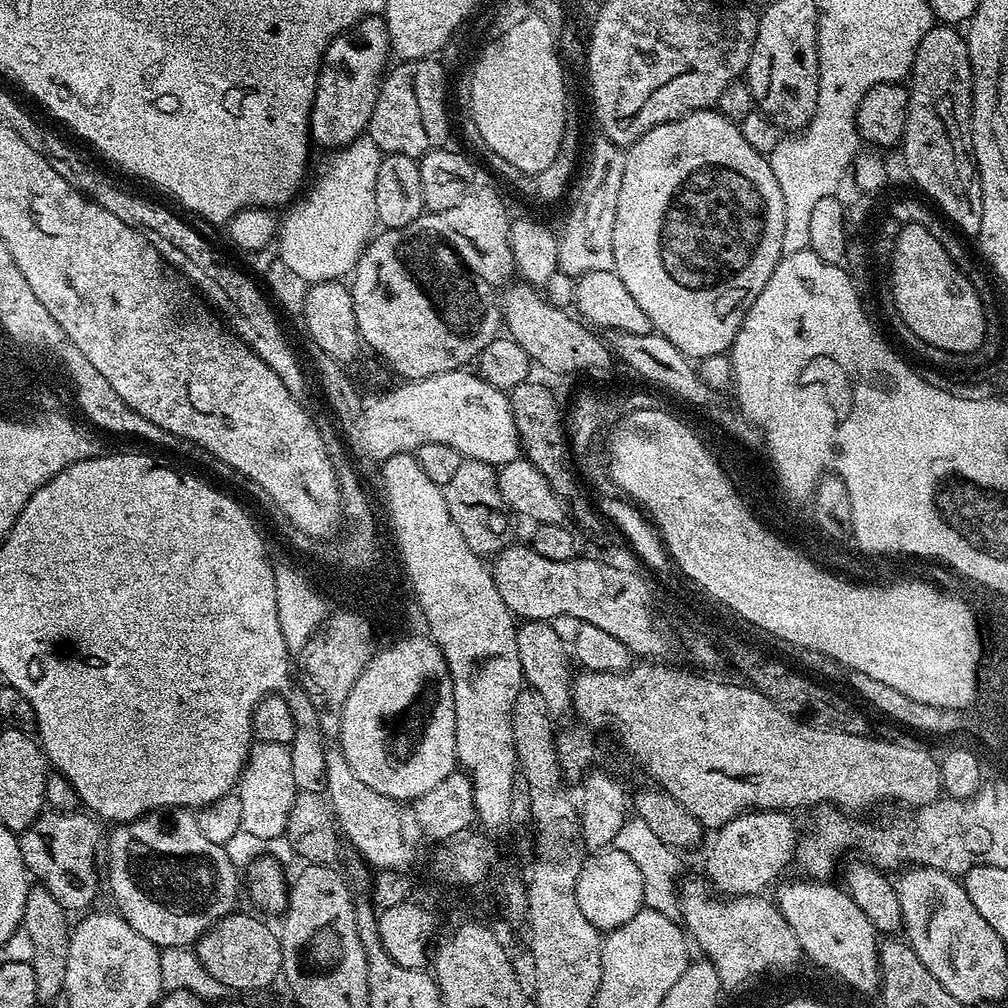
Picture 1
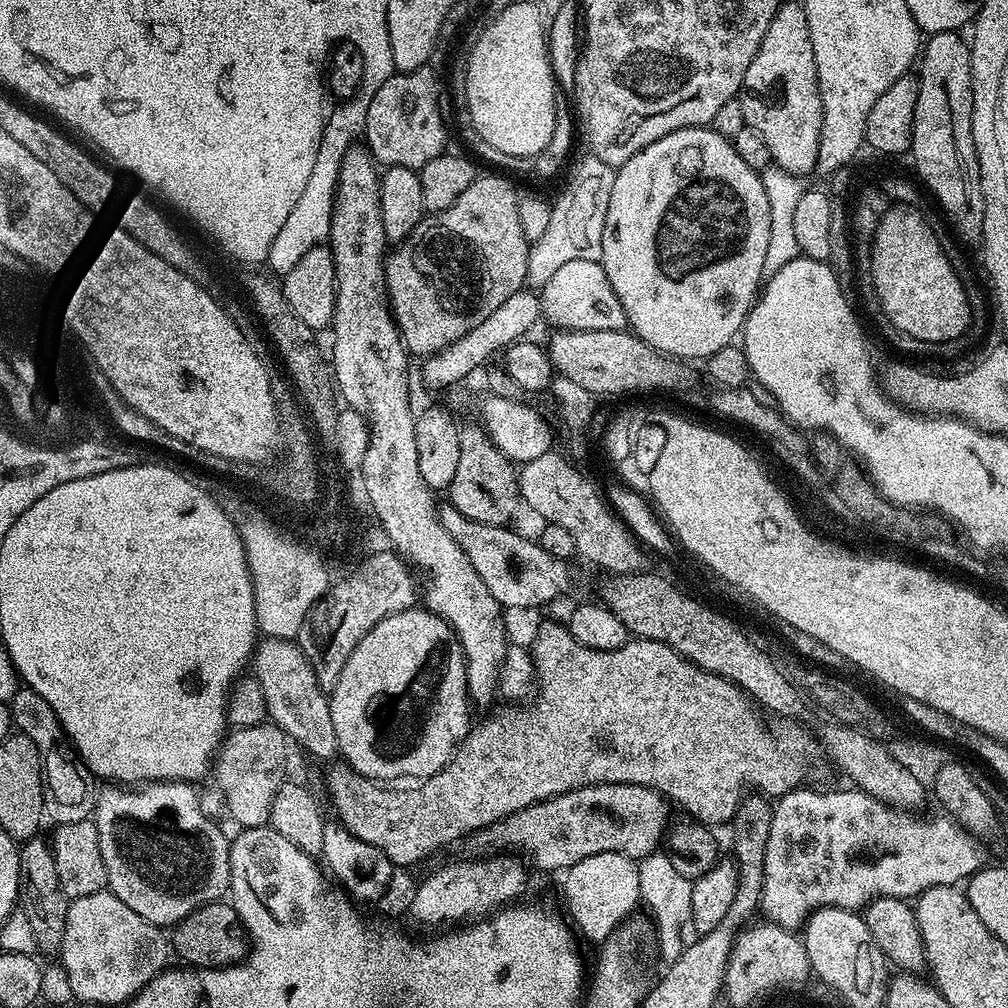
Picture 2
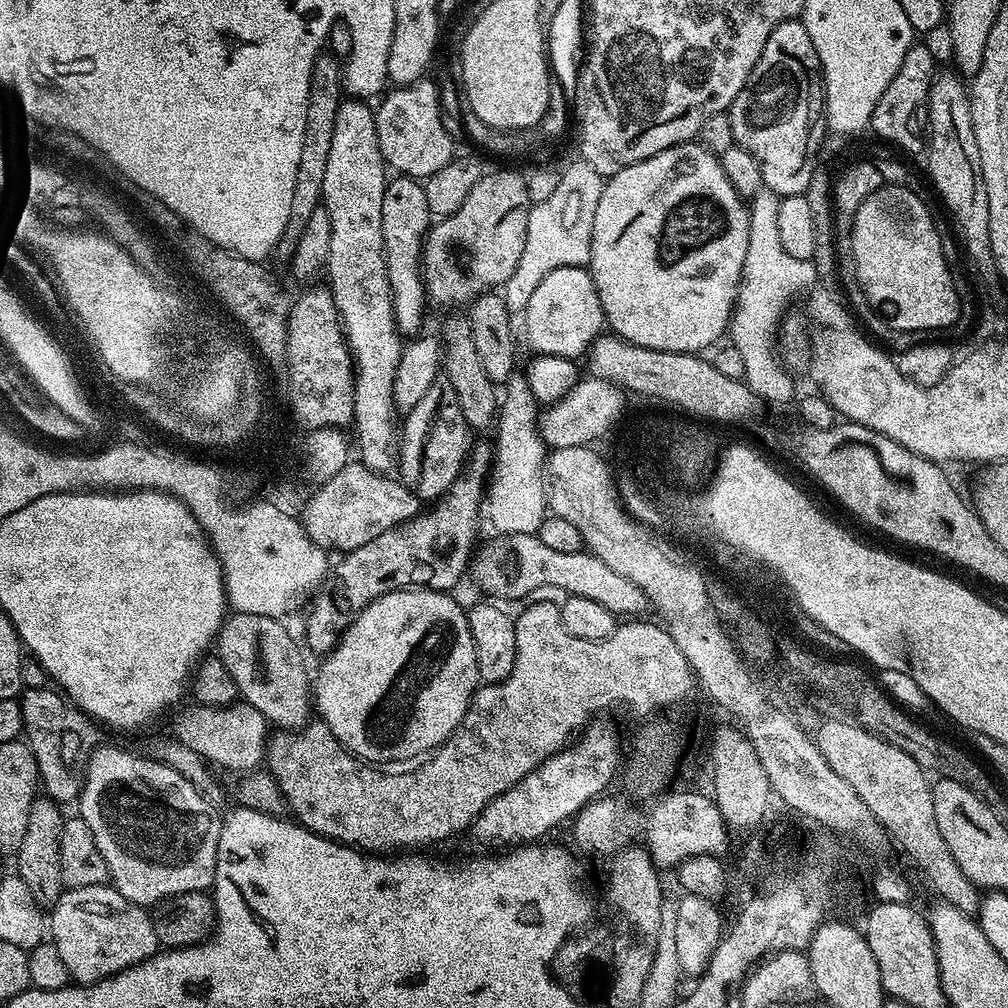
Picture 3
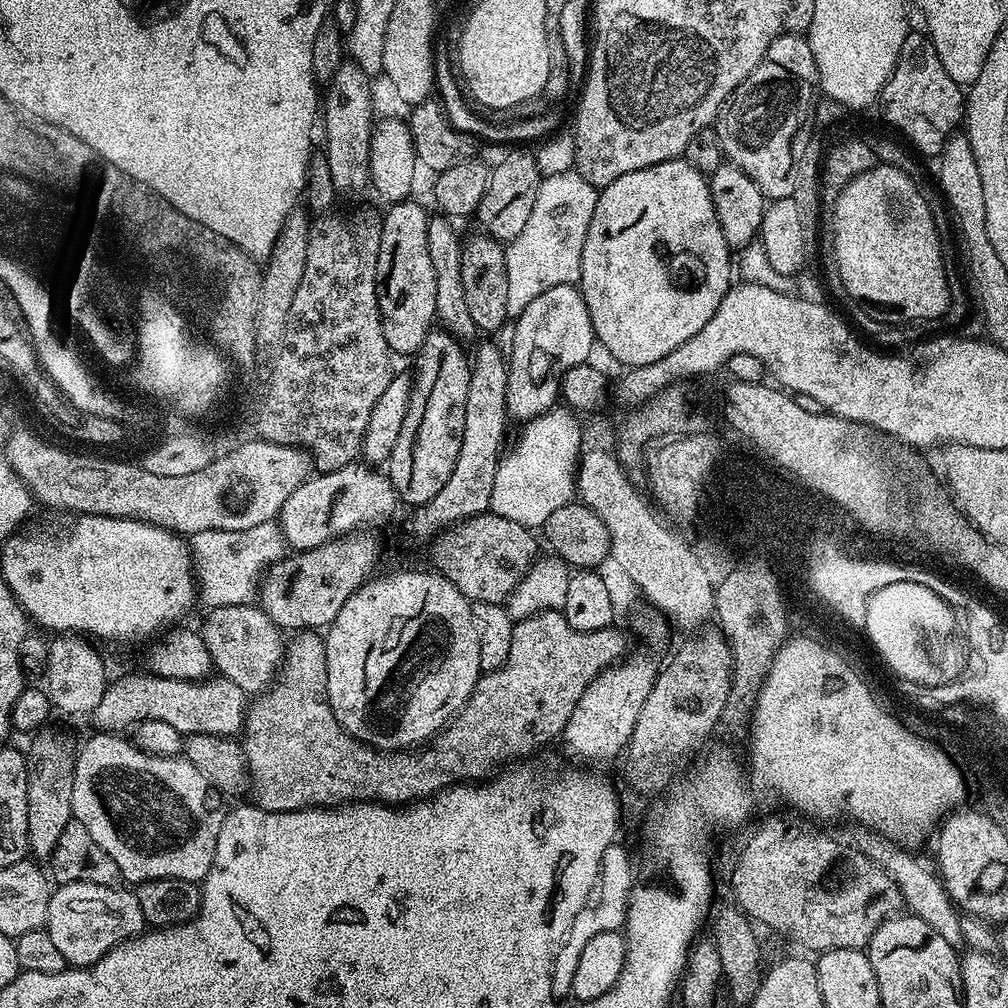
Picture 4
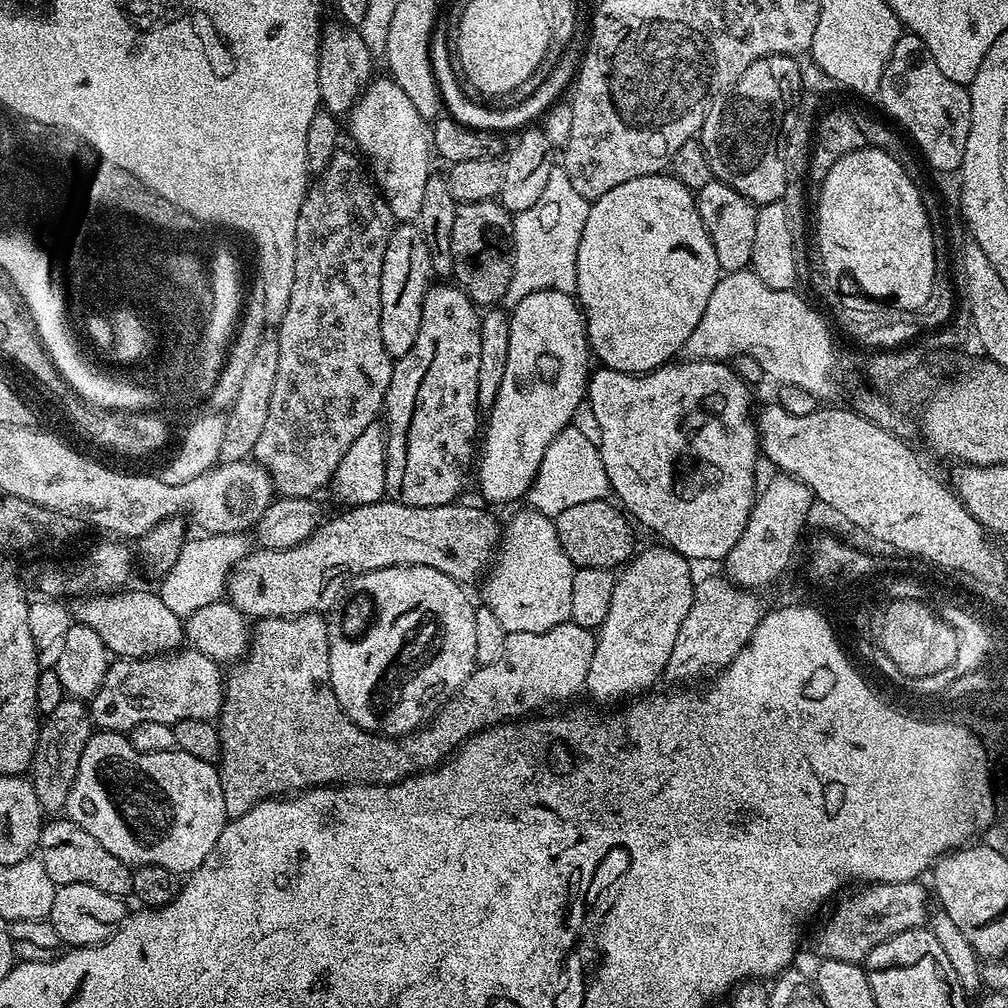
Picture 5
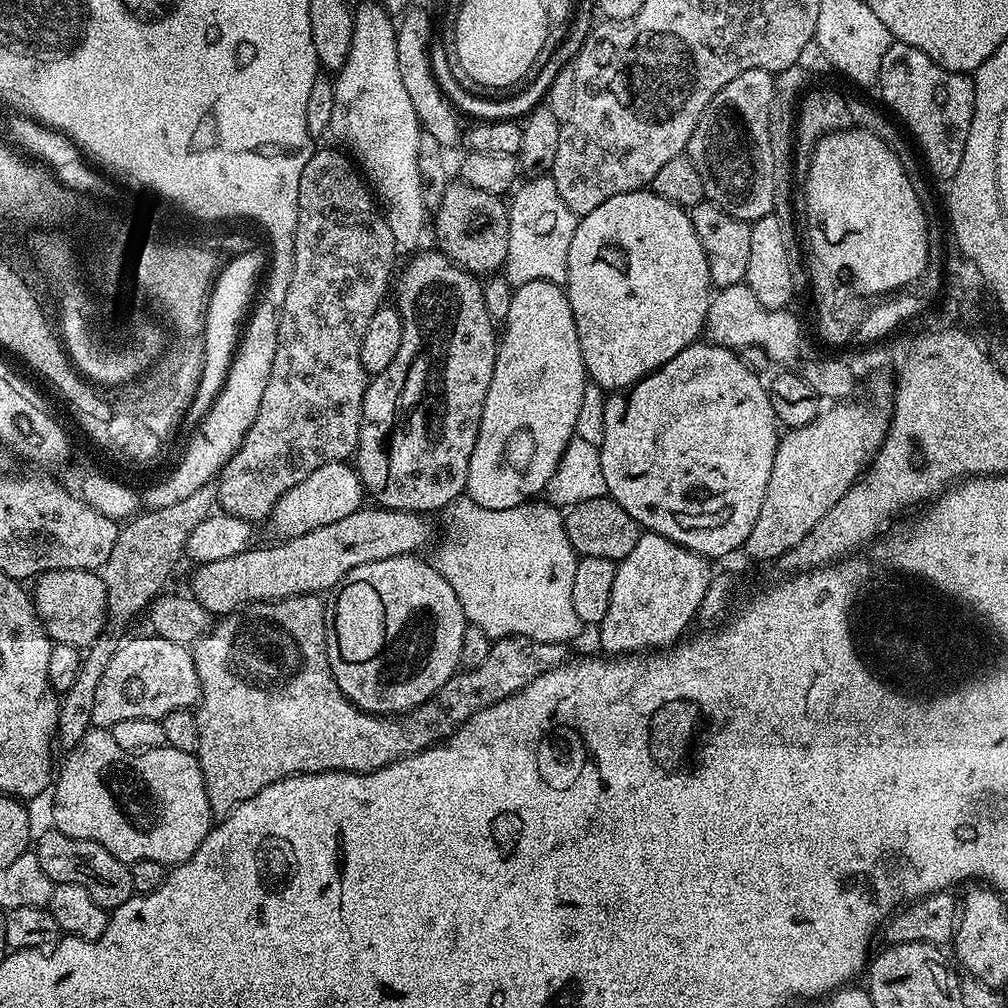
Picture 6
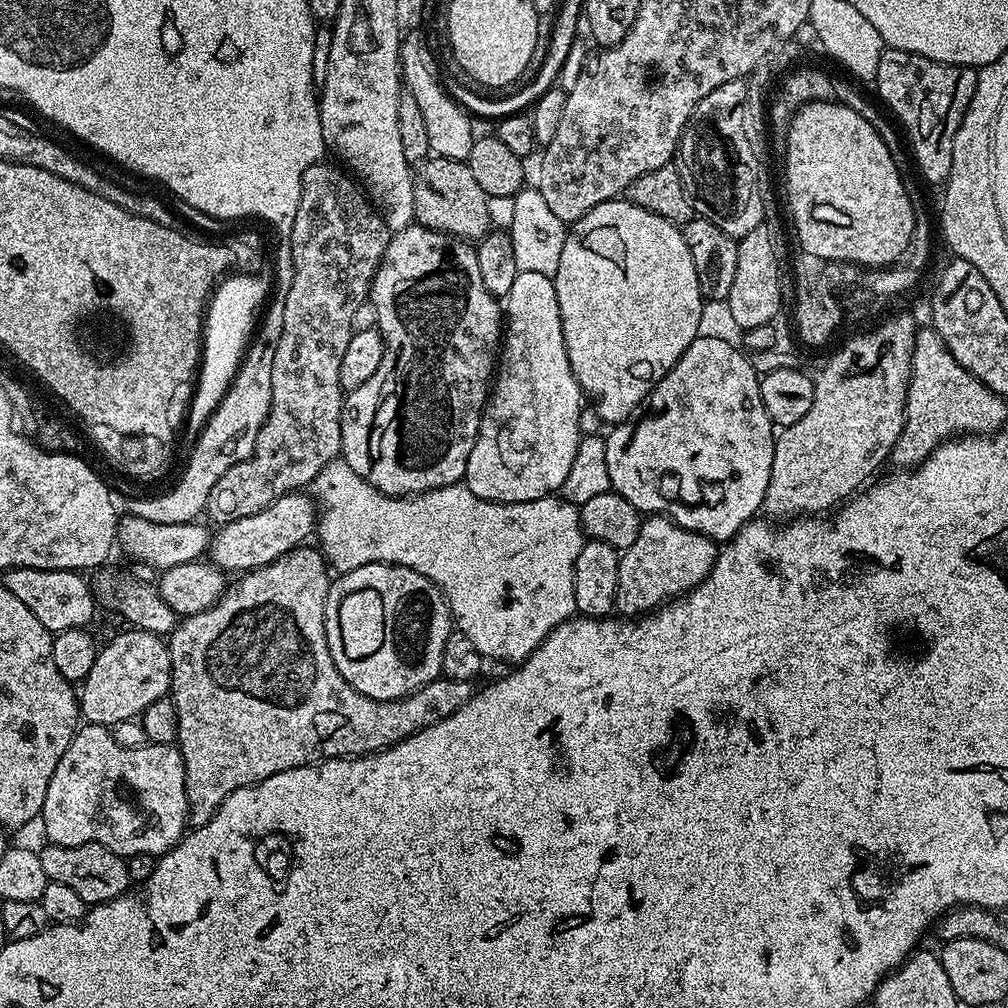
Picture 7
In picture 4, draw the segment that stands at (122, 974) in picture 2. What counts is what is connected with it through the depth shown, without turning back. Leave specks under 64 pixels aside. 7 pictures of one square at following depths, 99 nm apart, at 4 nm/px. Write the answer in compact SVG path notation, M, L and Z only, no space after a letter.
M70 882L59 885L49 898L46 931L62 958L73 968L89 968L111 948L141 935L145 928L142 906L138 906L135 891L124 886L111 888L94 882Z

